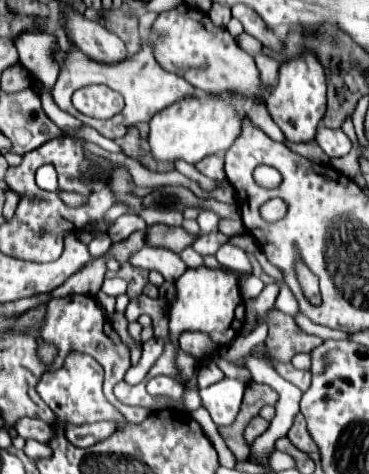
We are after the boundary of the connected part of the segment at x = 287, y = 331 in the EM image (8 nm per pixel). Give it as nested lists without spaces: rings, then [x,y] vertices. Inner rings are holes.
[[[269,310],[265,322],[269,328],[269,334],[265,338],[265,350],[275,362],[289,362],[295,354],[311,352],[323,342],[319,336],[305,334],[295,324],[293,316],[287,316],[279,310]]]

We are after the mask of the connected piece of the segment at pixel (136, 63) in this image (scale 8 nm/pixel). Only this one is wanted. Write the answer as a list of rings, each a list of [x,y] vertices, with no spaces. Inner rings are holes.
[[[147,40],[143,42],[143,48],[131,56],[131,58],[125,58],[123,62],[111,62],[111,64],[103,64],[103,62],[95,62],[91,60],[89,56],[85,56],[83,52],[79,50],[69,50],[69,52],[61,52],[57,50],[55,52],[55,60],[59,64],[59,78],[55,82],[55,86],[49,90],[53,102],[67,114],[79,118],[81,122],[85,122],[87,126],[95,128],[99,134],[103,134],[105,138],[121,138],[125,136],[125,132],[135,126],[137,122],[149,122],[159,110],[171,106],[173,102],[185,98],[185,96],[193,96],[195,94],[195,88],[189,86],[189,82],[185,82],[183,78],[177,78],[177,74],[169,74],[167,70],[163,70],[155,58],[153,58],[153,52],[147,44]],[[87,84],[105,84],[109,86],[111,90],[119,92],[123,98],[125,98],[125,108],[109,118],[109,120],[95,120],[95,118],[89,118],[89,116],[83,116],[81,112],[77,112],[71,104],[71,96],[75,90],[87,86]]]

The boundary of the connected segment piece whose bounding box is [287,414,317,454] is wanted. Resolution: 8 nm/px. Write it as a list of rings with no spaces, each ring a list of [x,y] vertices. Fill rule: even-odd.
[[[297,414],[295,420],[293,420],[293,426],[289,428],[287,432],[289,440],[293,442],[293,446],[297,446],[301,452],[317,452],[317,444],[309,438],[309,432],[307,432],[307,426],[305,426],[305,418],[303,414]]]

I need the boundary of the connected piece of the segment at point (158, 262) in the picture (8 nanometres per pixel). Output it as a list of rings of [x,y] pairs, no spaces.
[[[143,246],[143,250],[135,252],[129,262],[133,266],[145,268],[145,270],[157,270],[163,274],[167,282],[175,282],[185,270],[185,262],[179,258],[179,254],[165,250],[165,248],[153,248],[153,246]]]

